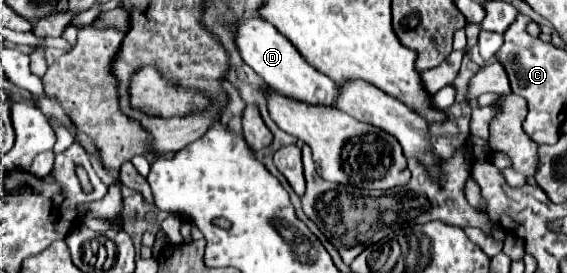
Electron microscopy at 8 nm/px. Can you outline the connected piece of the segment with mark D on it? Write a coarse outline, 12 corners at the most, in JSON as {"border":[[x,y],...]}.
{"border":[[260,18],[236,26],[244,62],[278,94],[334,108],[340,88]]}

